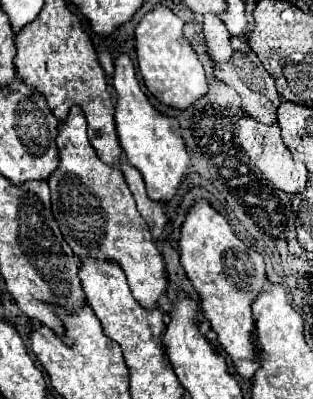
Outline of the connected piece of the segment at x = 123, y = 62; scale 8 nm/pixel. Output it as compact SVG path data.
M122 54L114 62L114 90L116 90L116 130L124 148L128 164L132 164L144 178L148 196L156 202L170 202L190 172L190 154L184 146L178 120L162 116L152 108L146 94L142 92L132 60Z

